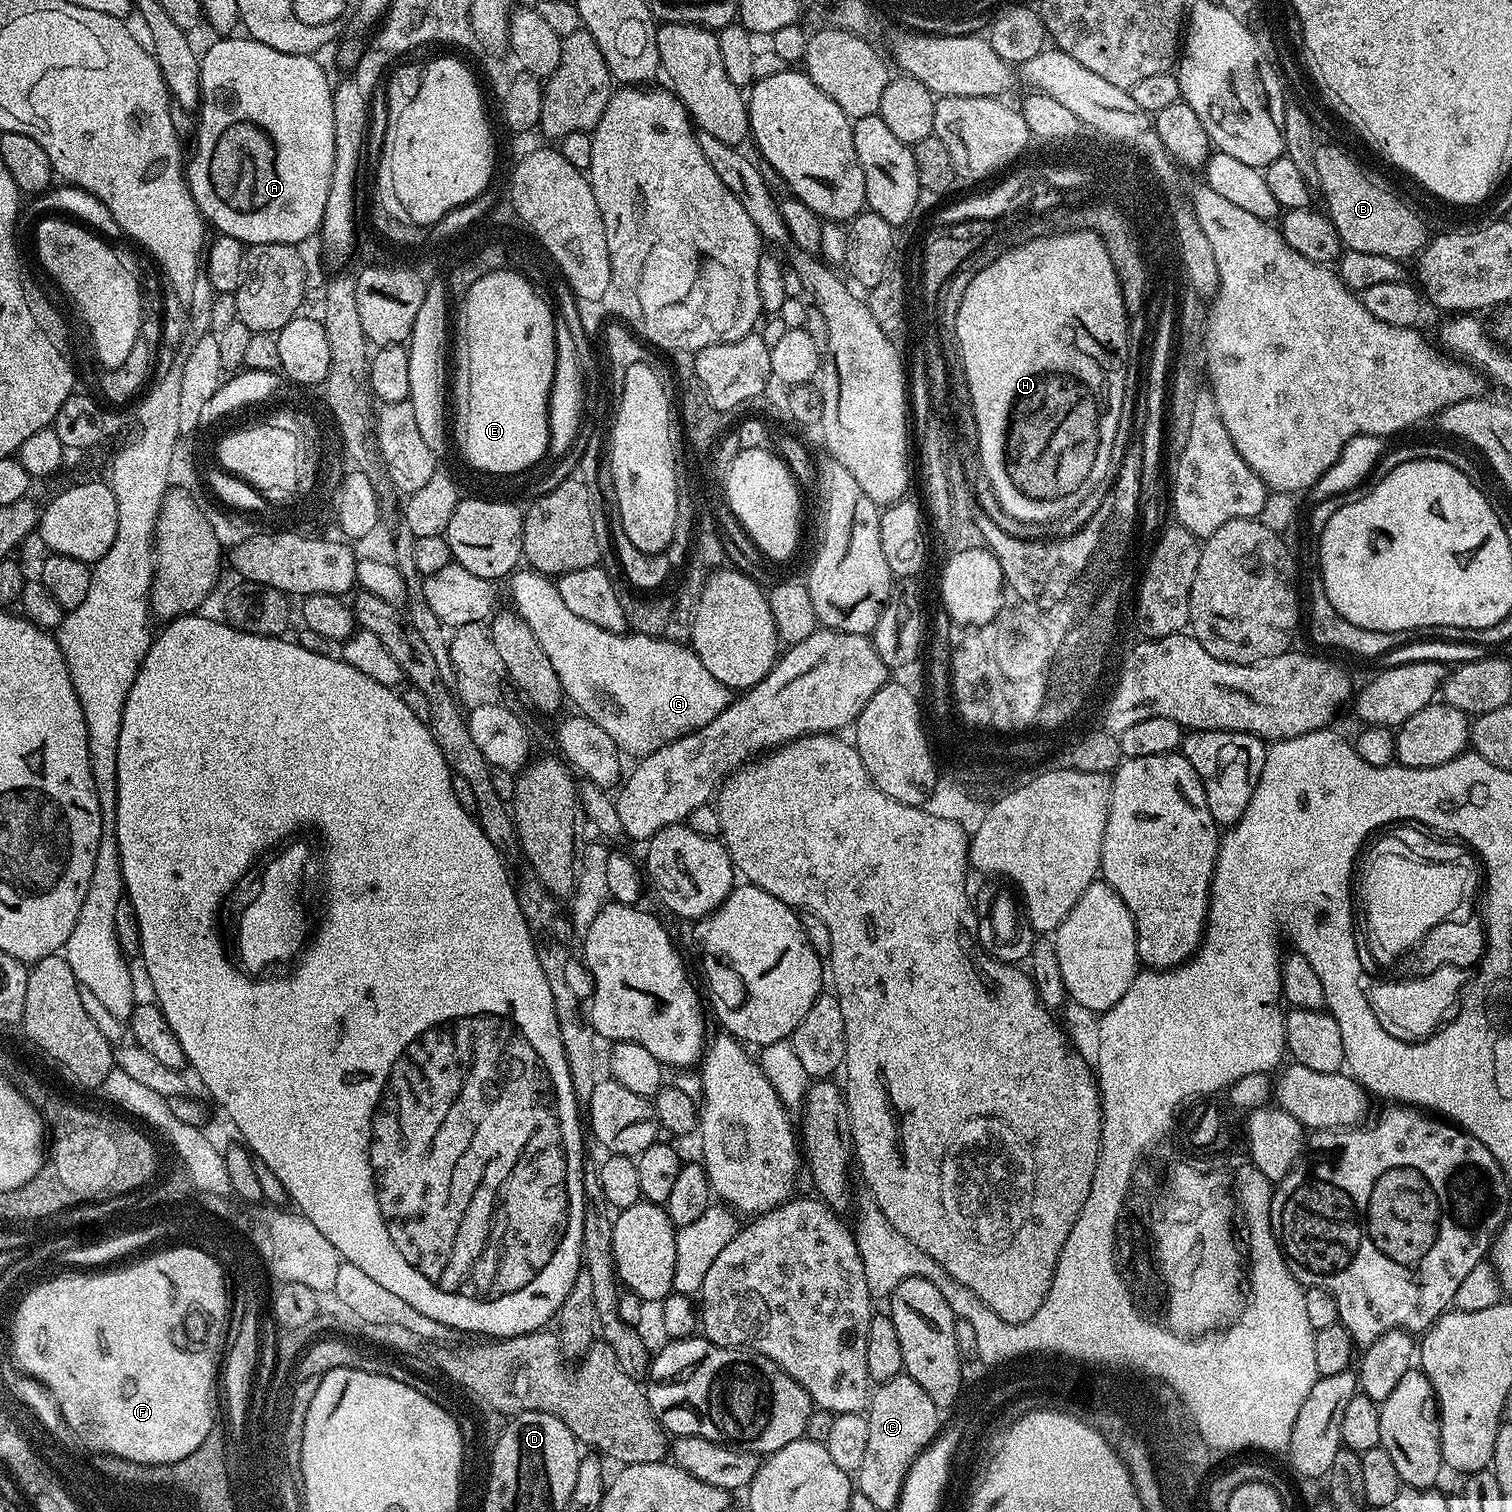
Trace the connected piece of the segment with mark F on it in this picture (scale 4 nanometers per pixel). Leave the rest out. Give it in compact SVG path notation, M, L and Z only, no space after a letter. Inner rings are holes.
M177 1250L174 1254L169 1254L169 1256L155 1256L151 1259L149 1264L140 1264L139 1266L130 1266L129 1268L130 1271L128 1272L115 1274L98 1274L93 1271L92 1277L83 1281L70 1278L58 1278L57 1280L52 1280L48 1284L48 1288L40 1288L40 1293L29 1297L27 1303L20 1309L19 1320L17 1320L17 1338L15 1338L15 1345L10 1349L10 1352L20 1352L20 1360L24 1360L24 1368L32 1368L32 1372L36 1372L36 1378L40 1378L41 1382L52 1392L57 1406L60 1407L61 1418L66 1425L67 1431L71 1433L72 1436L73 1434L76 1435L86 1447L93 1448L91 1450L93 1453L108 1453L110 1455L117 1455L119 1458L132 1456L138 1458L144 1464L176 1463L179 1459L186 1458L188 1454L192 1454L192 1452L202 1444L203 1440L210 1434L214 1427L214 1421L212 1421L214 1410L209 1405L210 1393L208 1393L208 1390L212 1387L218 1376L218 1362L216 1366L216 1356L218 1356L221 1349L216 1344L216 1336L218 1335L218 1321L223 1317L224 1311L226 1310L224 1293L223 1289L221 1289L216 1265L208 1260L208 1256L201 1256L197 1252L190 1254L189 1252Z

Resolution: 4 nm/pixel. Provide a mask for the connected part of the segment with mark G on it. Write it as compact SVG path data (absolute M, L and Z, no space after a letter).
M524 566L507 577L508 592L512 595L511 607L534 630L534 638L538 638L538 646L550 658L550 666L554 666L554 674L558 674L558 682L562 682L562 690L569 701L577 704L577 709L592 708L600 699L609 700L621 716L599 717L600 724L614 738L621 753L628 752L635 758L648 756L658 750L667 741L677 740L697 728L706 726L726 710L726 706L734 699L733 689L728 688L706 666L702 666L702 658L692 651L687 643L676 643L665 638L644 636L641 632L611 632L594 626L594 622L586 622L586 618L578 618L578 614L570 614L566 610L566 602L558 594L555 583L541 572L534 572Z

